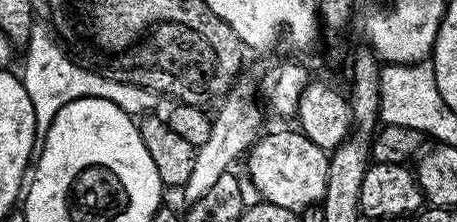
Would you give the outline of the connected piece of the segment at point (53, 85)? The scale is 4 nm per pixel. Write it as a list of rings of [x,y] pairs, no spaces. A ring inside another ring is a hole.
[[[37,31],[29,38],[23,49],[25,52],[22,79],[26,86],[26,94],[30,94],[30,103],[34,105],[37,141],[44,141],[58,110],[62,110],[62,106],[66,106],[78,98],[106,98],[133,118],[151,113],[155,109],[152,107],[155,106],[156,100],[158,101],[157,93],[152,92],[149,88],[139,88],[133,84],[118,82],[97,72],[91,72],[84,65],[77,64],[64,51],[55,35],[45,32]]]

